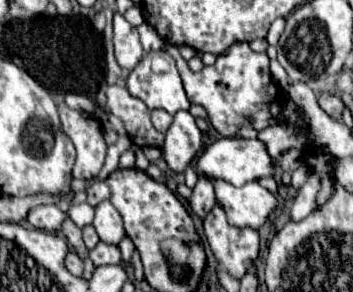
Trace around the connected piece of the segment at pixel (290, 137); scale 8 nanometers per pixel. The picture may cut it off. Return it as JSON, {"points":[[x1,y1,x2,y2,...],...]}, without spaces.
{"points":[[283,123,283,125,275,125,275,127,267,127,263,131,257,133,257,139,265,143,267,147,267,153,271,157,271,161,275,163,277,157,295,147,295,149,305,149,309,145,309,137,305,135,297,135,295,127,289,125,289,123]]}

